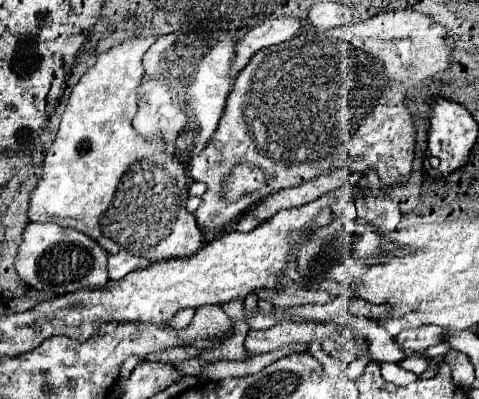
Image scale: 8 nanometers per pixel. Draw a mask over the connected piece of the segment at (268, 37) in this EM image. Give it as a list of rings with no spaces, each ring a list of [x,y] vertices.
[[[281,16],[281,18],[273,18],[263,22],[261,26],[249,30],[235,48],[235,60],[233,60],[233,70],[231,76],[235,78],[235,74],[249,62],[251,54],[255,54],[255,50],[285,42],[289,38],[293,38],[301,28],[303,28],[305,20],[297,18],[297,16]]]

